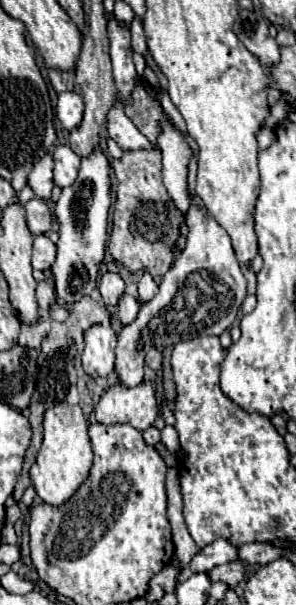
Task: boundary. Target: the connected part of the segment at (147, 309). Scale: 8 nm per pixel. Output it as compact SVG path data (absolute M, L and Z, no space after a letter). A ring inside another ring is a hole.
M191 204L187 212L187 246L179 258L175 258L171 270L163 276L159 292L153 300L141 306L133 324L119 332L117 344L117 378L127 386L143 382L143 358L145 348L165 348L197 336L219 336L227 330L245 300L247 280L239 268L235 252L231 248L229 234L207 214L207 210Z

